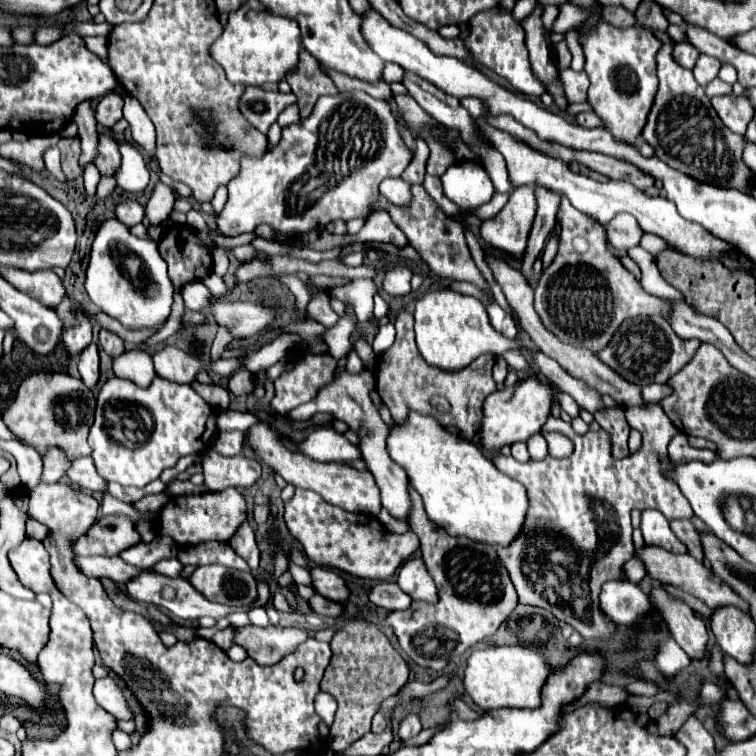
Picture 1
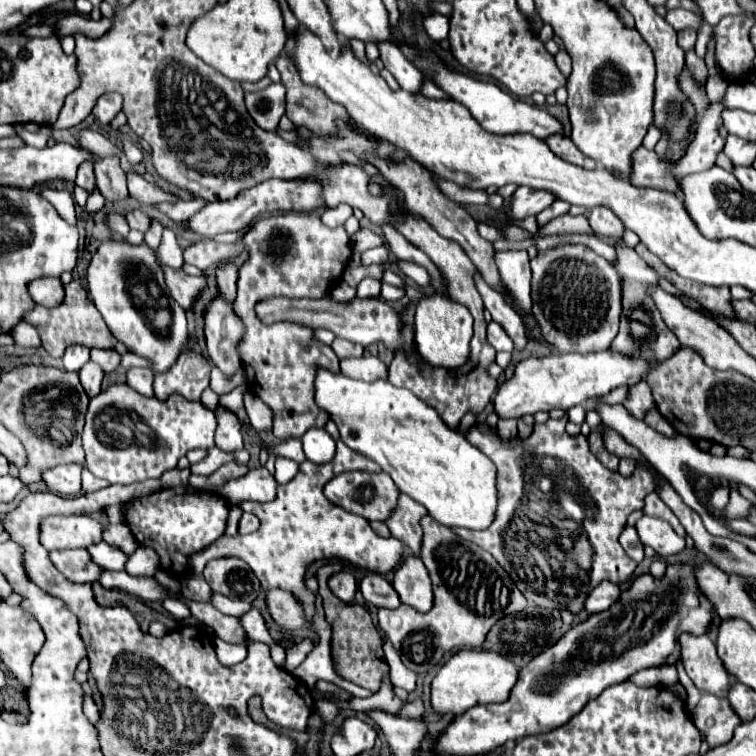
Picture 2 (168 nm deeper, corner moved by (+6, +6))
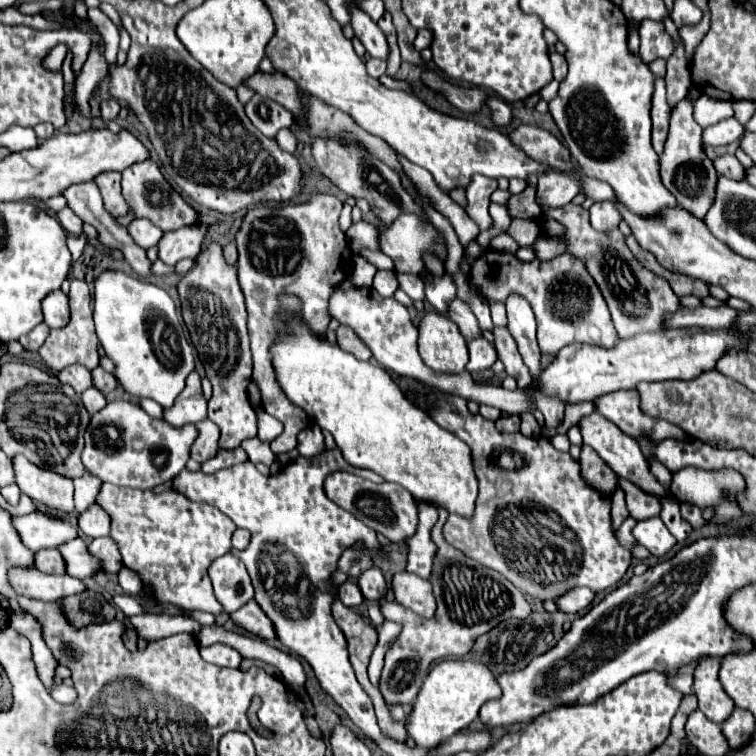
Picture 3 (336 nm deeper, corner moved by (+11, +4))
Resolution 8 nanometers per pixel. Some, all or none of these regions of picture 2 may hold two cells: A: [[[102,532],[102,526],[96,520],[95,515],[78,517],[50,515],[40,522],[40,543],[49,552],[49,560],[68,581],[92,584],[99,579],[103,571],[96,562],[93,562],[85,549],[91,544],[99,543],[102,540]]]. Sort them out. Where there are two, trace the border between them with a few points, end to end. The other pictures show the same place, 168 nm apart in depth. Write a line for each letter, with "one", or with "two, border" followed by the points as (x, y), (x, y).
A: two, border (84, 549), (53, 549), (49, 552)

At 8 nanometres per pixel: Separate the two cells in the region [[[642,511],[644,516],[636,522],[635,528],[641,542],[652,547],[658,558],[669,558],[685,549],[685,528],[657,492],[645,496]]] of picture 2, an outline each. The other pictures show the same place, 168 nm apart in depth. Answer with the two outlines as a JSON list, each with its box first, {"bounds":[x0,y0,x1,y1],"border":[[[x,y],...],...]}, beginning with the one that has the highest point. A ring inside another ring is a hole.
[{"bounds":[643,492,686,538],"border":[[[657,492],[649,493],[645,496],[643,514],[648,517],[656,517],[665,520],[670,527],[677,532],[680,537],[686,538],[685,528],[682,527],[681,522],[677,519],[676,515],[671,511],[671,508],[660,499]]]},{"bounds":[636,515,686,558],"border":[[[644,515],[636,522],[639,538],[644,545],[652,547],[656,556],[669,558],[686,547],[686,538],[677,535],[665,520]]]}]

